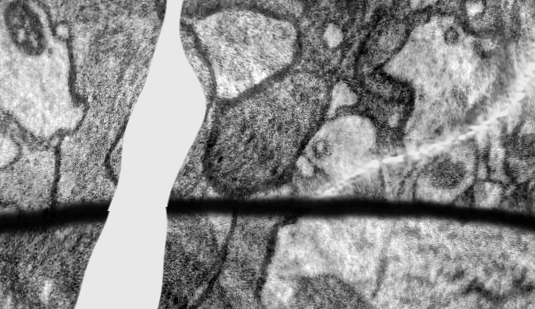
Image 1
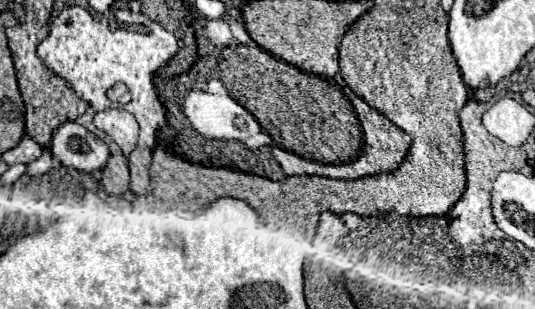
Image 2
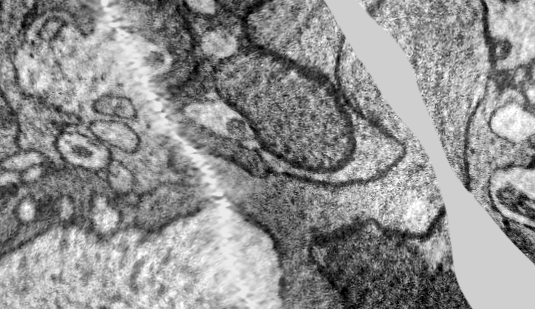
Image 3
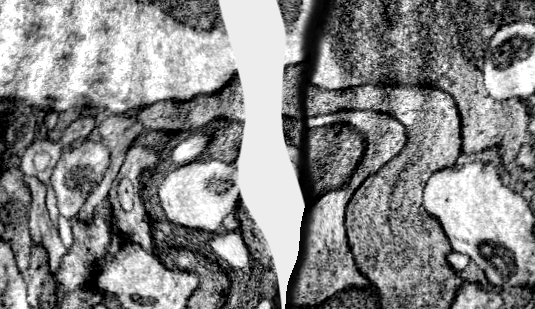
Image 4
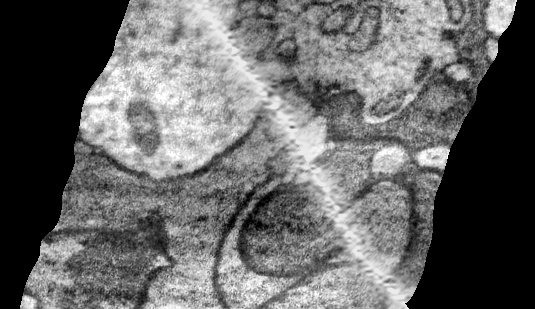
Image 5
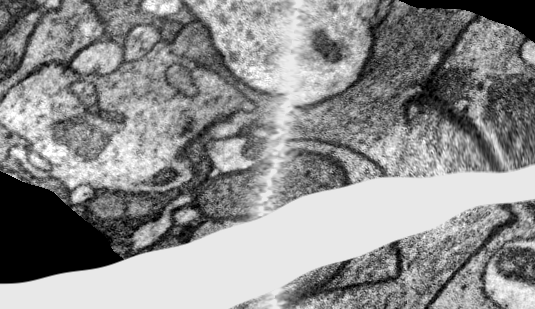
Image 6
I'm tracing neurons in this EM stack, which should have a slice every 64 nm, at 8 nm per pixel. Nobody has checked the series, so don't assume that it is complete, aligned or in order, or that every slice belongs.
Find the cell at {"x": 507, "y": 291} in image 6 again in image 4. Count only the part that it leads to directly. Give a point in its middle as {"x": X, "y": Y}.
{"x": 521, "y": 61}

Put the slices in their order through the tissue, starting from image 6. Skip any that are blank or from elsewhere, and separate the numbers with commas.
6, 5, 3, 2, 1, 4

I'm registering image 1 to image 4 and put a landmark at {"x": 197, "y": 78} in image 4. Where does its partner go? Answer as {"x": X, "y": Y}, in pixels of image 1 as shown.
{"x": 343, "y": 225}

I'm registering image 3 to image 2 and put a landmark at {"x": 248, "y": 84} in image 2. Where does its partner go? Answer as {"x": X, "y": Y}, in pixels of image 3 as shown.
{"x": 244, "y": 93}

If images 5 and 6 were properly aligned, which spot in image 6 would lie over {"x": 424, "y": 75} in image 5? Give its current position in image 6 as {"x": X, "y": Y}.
{"x": 106, "y": 180}

